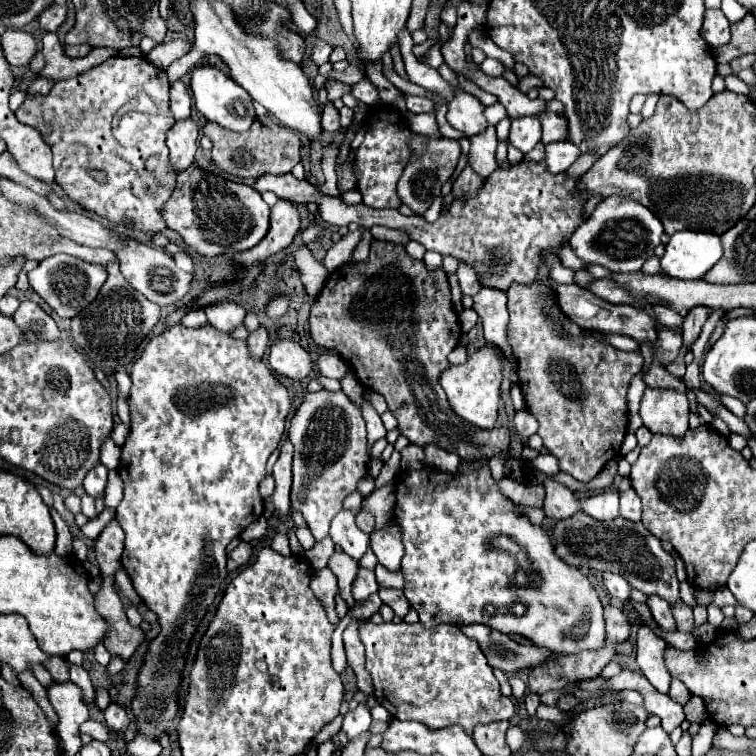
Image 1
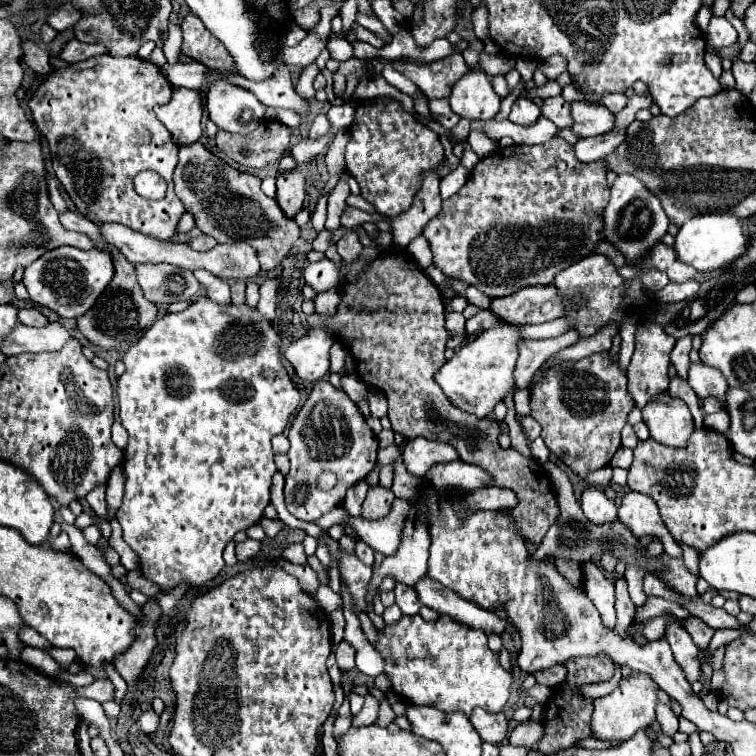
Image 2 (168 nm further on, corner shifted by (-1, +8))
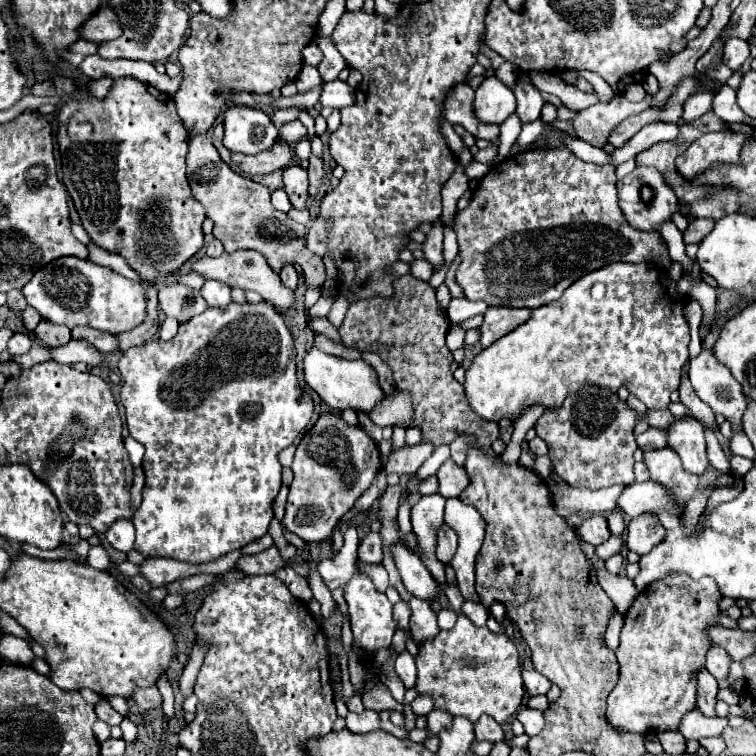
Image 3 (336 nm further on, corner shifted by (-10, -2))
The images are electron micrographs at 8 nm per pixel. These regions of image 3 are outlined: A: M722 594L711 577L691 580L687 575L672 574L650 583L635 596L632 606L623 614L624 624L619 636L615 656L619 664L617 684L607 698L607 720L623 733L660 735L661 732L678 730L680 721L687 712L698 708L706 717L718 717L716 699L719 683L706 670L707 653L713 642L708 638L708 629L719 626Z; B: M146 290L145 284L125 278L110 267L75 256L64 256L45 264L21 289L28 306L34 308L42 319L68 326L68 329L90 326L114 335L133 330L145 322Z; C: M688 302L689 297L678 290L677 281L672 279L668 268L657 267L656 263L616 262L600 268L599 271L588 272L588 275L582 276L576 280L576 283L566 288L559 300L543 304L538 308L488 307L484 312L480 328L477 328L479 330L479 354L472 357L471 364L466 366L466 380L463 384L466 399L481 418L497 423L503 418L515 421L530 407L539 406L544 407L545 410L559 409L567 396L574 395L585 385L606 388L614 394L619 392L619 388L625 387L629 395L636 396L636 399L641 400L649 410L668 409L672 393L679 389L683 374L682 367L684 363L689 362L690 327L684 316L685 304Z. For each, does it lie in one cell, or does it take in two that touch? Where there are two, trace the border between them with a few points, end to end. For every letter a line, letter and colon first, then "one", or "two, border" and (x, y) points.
A: two, border (705, 669), (698, 674), (696, 679), (698, 685), (696, 691), (697, 707)
B: one
C: two, border (531, 309), (530, 315), (525, 321), (485, 348), (480, 349)

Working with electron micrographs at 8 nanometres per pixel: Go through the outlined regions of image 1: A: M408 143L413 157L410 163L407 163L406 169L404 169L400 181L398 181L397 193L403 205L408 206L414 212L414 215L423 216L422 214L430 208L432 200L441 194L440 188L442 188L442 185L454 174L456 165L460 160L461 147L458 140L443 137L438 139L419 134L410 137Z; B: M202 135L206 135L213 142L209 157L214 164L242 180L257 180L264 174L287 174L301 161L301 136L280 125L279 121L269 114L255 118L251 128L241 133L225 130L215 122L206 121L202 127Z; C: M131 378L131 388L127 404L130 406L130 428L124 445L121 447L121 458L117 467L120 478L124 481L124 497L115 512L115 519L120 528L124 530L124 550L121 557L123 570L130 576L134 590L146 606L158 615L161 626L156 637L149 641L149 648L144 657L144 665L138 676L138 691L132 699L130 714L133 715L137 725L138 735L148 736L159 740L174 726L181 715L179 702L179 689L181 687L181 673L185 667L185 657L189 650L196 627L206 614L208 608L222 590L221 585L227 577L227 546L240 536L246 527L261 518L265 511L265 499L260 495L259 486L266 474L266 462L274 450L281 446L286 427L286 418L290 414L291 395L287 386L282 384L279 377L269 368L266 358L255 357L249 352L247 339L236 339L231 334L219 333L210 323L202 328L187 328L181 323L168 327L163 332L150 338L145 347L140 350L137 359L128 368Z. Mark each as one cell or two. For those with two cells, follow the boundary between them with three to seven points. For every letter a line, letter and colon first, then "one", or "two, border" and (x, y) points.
A: one
B: one
C: one

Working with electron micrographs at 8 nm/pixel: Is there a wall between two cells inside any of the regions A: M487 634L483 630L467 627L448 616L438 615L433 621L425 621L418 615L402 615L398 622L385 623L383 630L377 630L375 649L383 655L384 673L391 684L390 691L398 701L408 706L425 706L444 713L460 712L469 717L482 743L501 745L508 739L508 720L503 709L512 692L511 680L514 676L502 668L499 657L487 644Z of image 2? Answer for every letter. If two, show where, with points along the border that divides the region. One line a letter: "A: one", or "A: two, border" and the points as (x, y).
A: two, border (502, 711), (492, 712), (478, 707), (471, 712), (469, 717)

